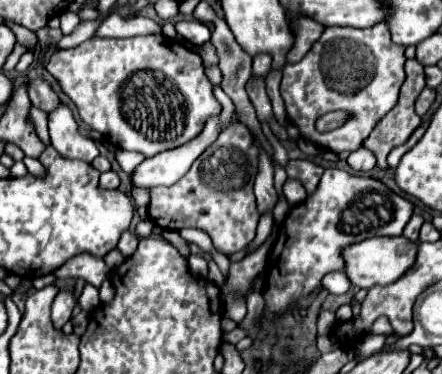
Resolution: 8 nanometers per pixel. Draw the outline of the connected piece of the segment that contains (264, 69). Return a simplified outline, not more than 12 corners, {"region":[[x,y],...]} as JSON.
{"region":[[272,55],[252,57],[252,77],[266,77],[272,69]]}

